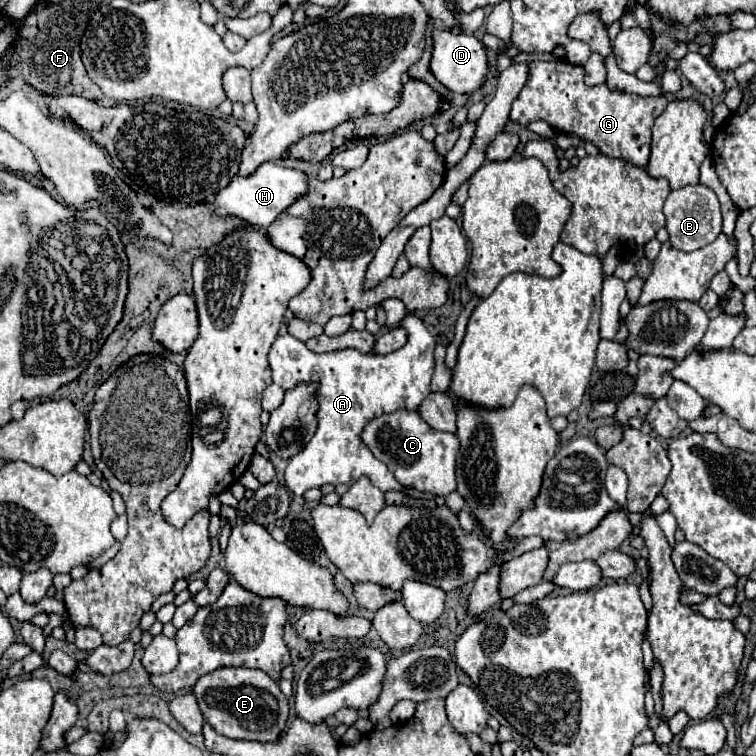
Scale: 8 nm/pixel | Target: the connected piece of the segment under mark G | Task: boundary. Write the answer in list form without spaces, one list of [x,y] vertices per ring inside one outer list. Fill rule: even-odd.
[[[533,61],[529,63],[529,77],[517,99],[511,107],[511,121],[517,121],[519,125],[529,125],[531,121],[547,121],[553,129],[569,135],[577,135],[583,141],[591,141],[599,151],[613,159],[623,159],[637,167],[647,167],[649,155],[651,155],[651,127],[657,115],[667,107],[667,97],[639,97],[623,91],[609,91],[605,85],[597,87],[585,87],[583,83],[583,67],[571,65],[567,61]]]

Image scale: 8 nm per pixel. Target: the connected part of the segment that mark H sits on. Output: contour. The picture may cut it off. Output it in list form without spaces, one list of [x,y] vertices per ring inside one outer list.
[[[273,161],[261,163],[257,167],[255,173],[241,177],[235,175],[231,179],[231,183],[221,189],[213,201],[213,213],[217,217],[239,217],[243,221],[247,221],[249,225],[259,225],[261,229],[267,229],[269,223],[273,223],[273,219],[285,211],[285,207],[289,207],[289,203],[293,203],[293,199],[305,195],[307,191],[307,175],[295,169],[287,169],[281,167]]]

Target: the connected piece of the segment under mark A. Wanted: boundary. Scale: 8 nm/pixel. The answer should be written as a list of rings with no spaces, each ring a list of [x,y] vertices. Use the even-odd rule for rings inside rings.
[[[407,315],[401,323],[407,331],[407,343],[389,353],[389,355],[371,355],[359,353],[353,349],[333,351],[325,355],[313,355],[303,341],[291,335],[279,335],[269,351],[269,367],[273,371],[273,383],[279,387],[293,389],[297,383],[315,381],[319,385],[317,399],[319,399],[319,427],[307,447],[289,459],[285,469],[285,485],[293,495],[303,495],[311,487],[321,487],[325,483],[345,483],[353,485],[361,475],[367,475],[375,487],[383,493],[389,489],[403,491],[415,499],[433,499],[429,493],[413,491],[409,487],[401,487],[393,473],[373,459],[373,453],[361,443],[361,427],[369,419],[375,419],[383,413],[393,413],[395,409],[407,407],[415,411],[421,405],[421,399],[429,395],[429,383],[435,367],[433,349],[435,337],[423,325],[421,319]]]

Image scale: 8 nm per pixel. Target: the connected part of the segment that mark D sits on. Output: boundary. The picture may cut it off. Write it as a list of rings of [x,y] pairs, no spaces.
[[[449,29],[435,31],[433,33],[433,59],[431,59],[431,71],[433,75],[451,91],[457,93],[467,93],[471,95],[477,91],[489,73],[489,63],[487,63],[487,53],[485,45],[475,37],[467,33],[451,33]]]

